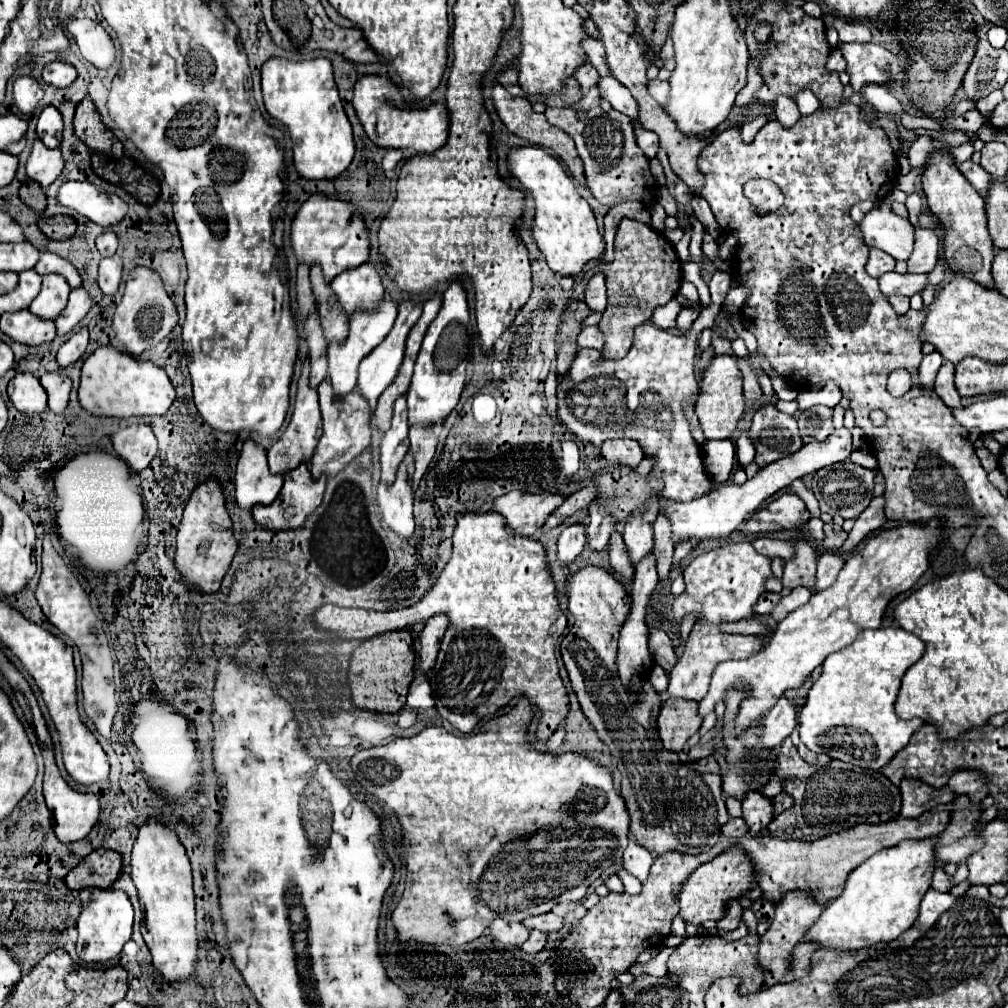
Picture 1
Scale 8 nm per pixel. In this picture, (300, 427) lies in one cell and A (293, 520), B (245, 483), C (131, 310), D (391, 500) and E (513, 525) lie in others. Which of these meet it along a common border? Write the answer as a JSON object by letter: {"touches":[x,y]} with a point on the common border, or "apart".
{"A":{"touches":[296,467]},"B":{"touches":[268,466]},"C":"apart","D":"apart","E":"apart"}

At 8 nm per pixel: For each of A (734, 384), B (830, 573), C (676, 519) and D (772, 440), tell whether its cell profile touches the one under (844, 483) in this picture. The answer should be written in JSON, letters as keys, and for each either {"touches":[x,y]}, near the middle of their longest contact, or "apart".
{"A":"apart","B":"apart","C":{"touches":[827,466]},"D":"apart"}

